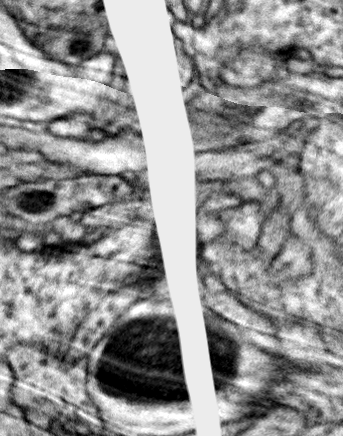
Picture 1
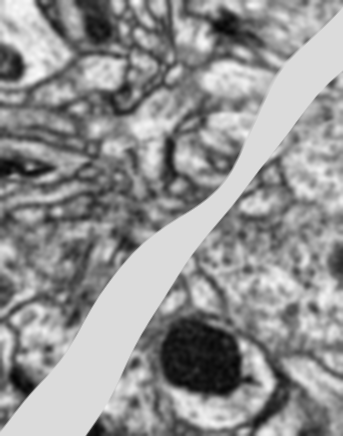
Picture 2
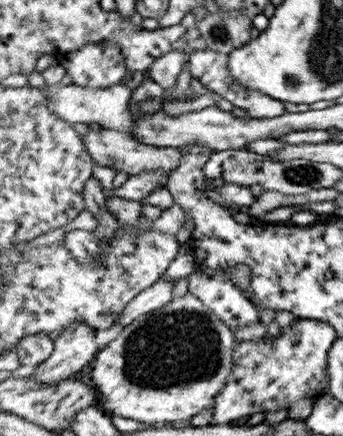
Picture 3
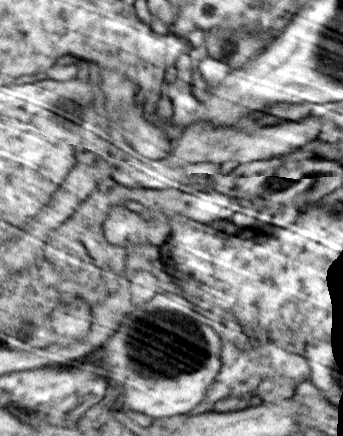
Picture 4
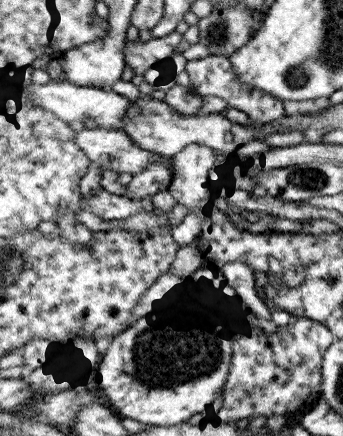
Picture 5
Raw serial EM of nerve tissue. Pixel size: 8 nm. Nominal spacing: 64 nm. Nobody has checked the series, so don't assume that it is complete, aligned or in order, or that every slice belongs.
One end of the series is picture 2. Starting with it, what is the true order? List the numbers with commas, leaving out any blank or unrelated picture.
2, 5, 3, 1, 4

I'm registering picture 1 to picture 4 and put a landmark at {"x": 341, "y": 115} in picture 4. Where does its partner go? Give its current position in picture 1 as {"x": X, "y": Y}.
{"x": 16, "y": 134}

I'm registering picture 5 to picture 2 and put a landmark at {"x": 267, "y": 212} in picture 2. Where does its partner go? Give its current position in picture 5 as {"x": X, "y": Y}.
{"x": 96, "y": 213}

